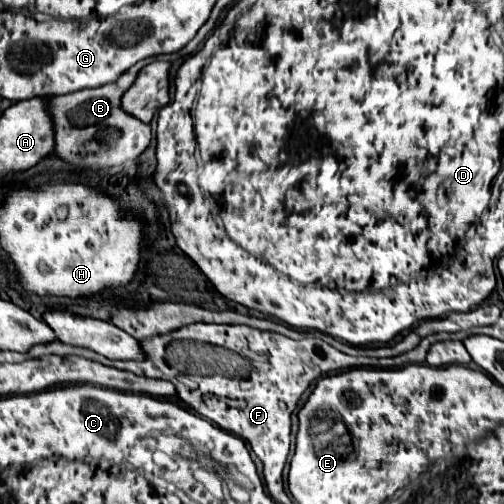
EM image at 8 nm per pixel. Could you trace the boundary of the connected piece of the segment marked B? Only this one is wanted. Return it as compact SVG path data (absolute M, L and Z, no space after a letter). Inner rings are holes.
M139 62L127 70L117 82L109 86L89 88L89 90L77 90L73 94L57 96L51 102L51 114L55 120L55 154L67 160L75 166L121 166L125 162L137 160L151 142L151 126L133 118L131 114L125 114L121 110L121 94L129 90L133 80L137 78L141 66ZM119 134L117 140L111 136Z

